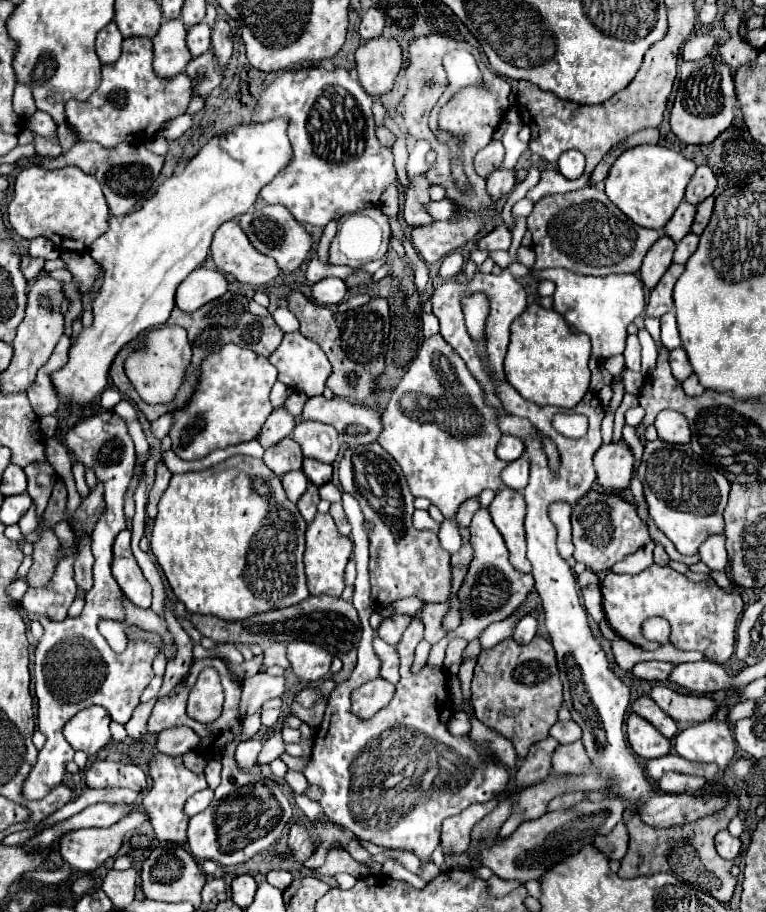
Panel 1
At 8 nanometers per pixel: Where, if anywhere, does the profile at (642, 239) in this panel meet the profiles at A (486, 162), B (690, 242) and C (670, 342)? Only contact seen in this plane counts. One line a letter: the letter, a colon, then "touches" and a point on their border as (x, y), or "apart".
A: apart
B: apart
C: apart

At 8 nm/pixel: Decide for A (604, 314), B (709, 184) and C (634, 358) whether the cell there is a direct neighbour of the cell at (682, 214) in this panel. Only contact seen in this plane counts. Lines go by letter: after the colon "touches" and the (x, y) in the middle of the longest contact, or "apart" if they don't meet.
A: apart
B: touches (689, 202)
C: apart

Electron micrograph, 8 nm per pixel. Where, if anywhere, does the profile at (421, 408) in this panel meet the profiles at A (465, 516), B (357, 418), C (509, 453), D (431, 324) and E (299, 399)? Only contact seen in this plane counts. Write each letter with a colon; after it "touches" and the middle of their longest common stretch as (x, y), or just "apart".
A: touches (462, 503)
B: touches (383, 426)
C: touches (496, 453)
D: touches (431, 334)
E: apart

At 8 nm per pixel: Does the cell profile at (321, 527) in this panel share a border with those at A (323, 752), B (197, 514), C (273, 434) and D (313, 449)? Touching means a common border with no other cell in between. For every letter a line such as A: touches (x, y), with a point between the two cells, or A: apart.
A: touches (353, 545)
B: touches (303, 562)
C: apart
D: apart

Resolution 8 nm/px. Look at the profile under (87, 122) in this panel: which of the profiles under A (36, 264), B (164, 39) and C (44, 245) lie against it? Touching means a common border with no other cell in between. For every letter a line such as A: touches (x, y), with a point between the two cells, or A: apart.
A: apart
B: touches (154, 69)
C: apart

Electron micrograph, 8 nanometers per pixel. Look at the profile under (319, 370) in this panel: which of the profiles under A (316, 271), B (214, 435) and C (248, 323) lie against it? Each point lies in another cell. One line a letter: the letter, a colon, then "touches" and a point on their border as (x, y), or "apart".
A: apart
B: touches (275, 367)
C: touches (277, 346)

